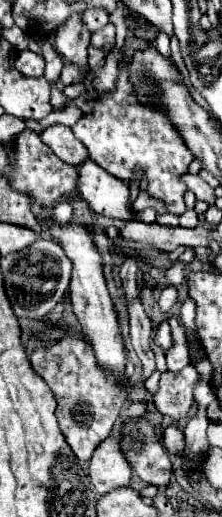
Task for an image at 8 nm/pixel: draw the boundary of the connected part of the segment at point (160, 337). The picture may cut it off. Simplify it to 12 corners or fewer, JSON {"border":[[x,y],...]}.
{"border":[[169,323],[159,325],[157,337],[153,340],[165,352],[173,345]]}

